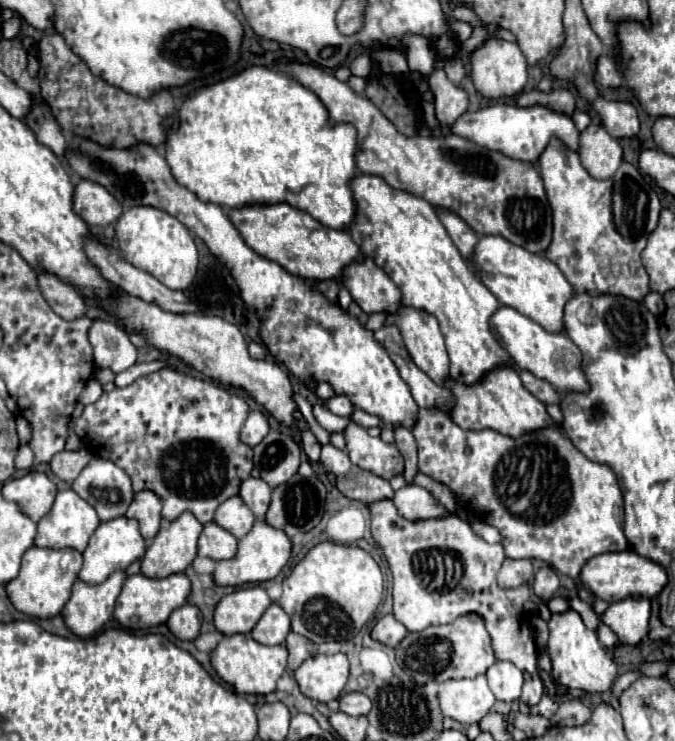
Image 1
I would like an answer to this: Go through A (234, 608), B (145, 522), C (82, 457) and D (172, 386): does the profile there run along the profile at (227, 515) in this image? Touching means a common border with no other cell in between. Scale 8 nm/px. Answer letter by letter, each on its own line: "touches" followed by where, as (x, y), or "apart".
A: apart
B: apart
C: apart
D: touches (221, 503)

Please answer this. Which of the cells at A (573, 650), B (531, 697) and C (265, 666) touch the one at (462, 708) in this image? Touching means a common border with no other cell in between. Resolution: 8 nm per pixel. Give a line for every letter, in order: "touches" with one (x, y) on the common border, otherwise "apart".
A: apart
B: apart
C: apart

